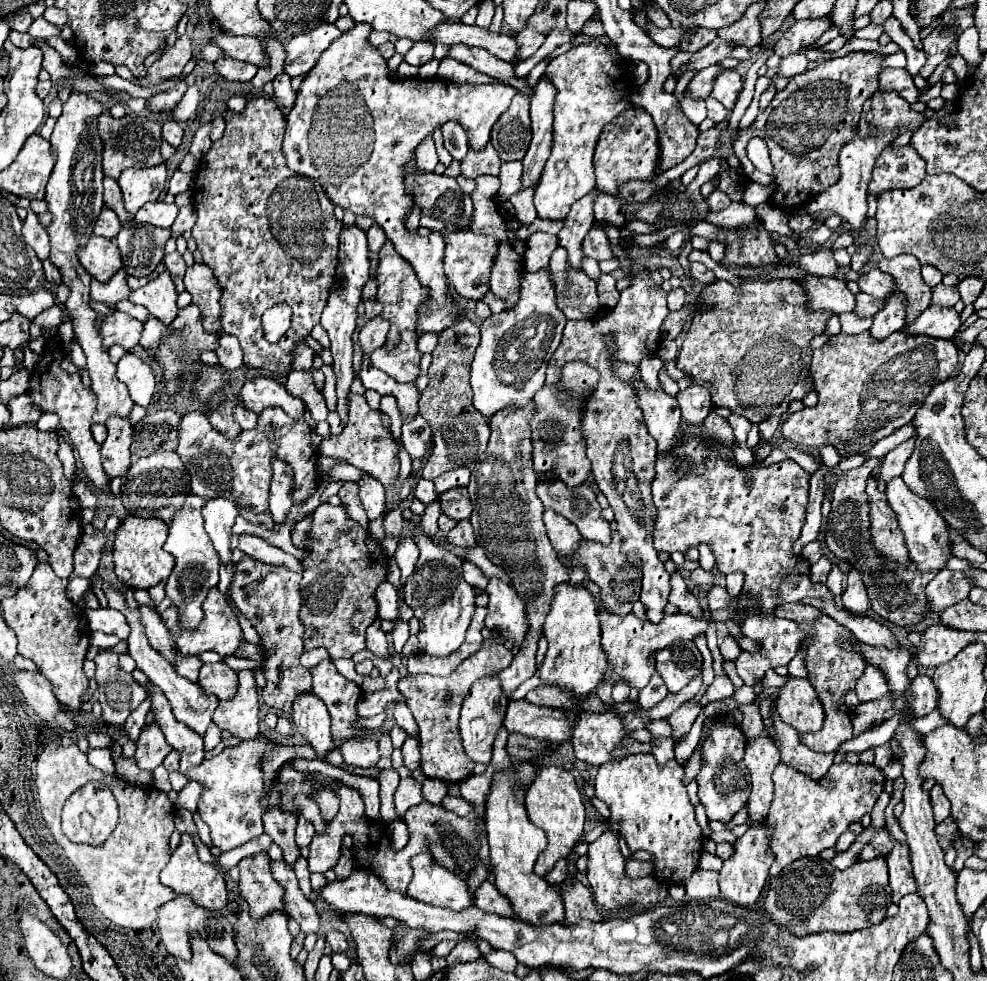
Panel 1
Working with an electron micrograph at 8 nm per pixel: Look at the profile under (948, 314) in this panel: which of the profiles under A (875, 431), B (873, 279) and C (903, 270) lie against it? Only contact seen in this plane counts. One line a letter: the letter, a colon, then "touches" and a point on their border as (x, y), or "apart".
A: touches (925, 335)
B: apart
C: touches (921, 311)

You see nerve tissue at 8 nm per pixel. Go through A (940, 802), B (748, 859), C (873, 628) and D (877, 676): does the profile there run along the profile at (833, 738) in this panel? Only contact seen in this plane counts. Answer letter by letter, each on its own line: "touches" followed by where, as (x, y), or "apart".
A: apart
B: apart
C: touches (830, 617)
D: touches (860, 676)

